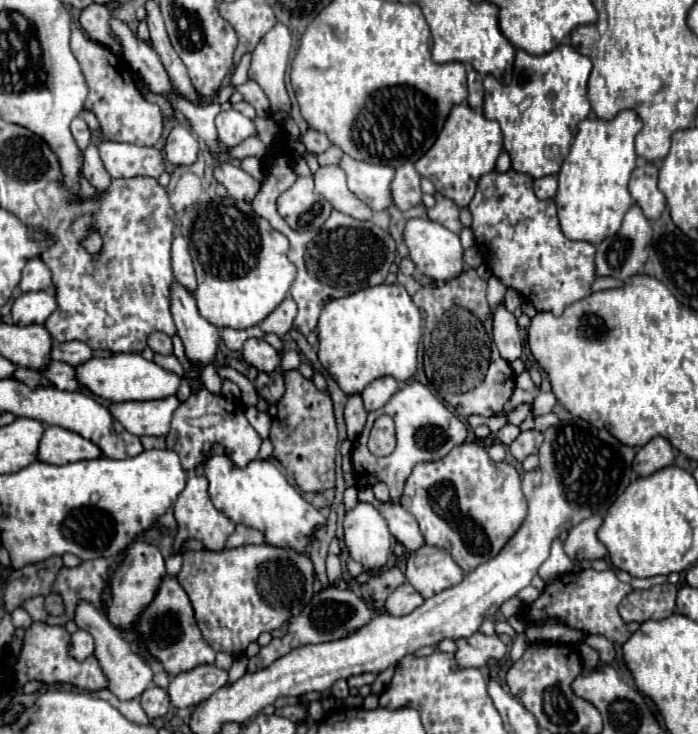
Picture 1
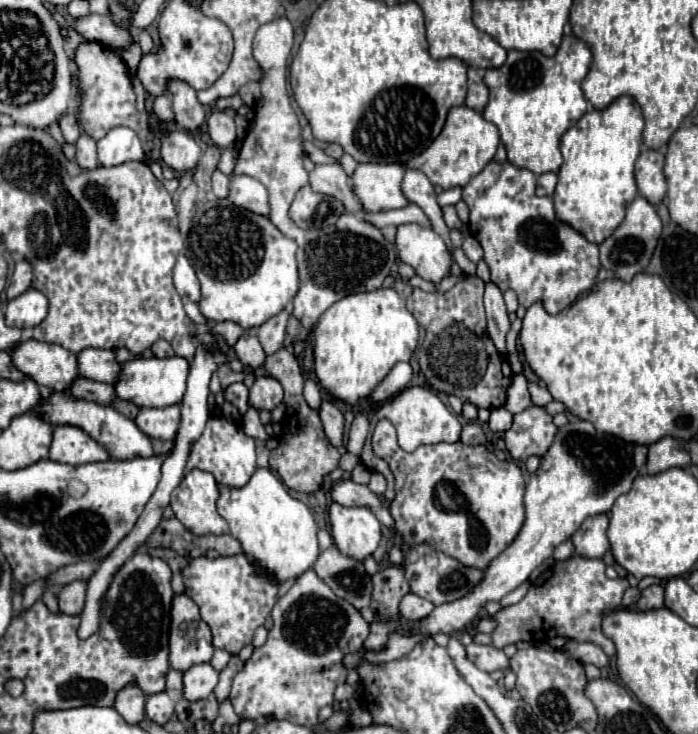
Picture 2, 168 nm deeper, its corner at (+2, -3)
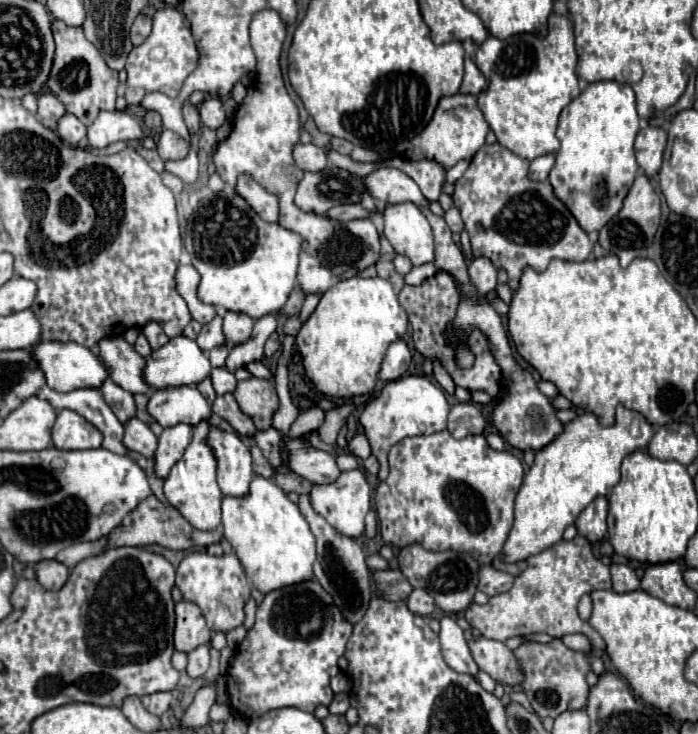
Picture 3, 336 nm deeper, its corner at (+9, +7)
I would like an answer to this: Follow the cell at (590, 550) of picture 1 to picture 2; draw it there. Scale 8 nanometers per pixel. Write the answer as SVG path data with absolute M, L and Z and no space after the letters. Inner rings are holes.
M607 514L587 518L571 538L575 544L575 552L583 554L585 558L601 558L609 550L607 526L609 526Z

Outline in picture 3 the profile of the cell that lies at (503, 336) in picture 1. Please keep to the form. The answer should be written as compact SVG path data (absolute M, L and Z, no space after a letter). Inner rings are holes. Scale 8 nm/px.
M474 258L470 264L468 264L468 274L470 274L470 280L476 288L476 292L480 296L486 296L488 292L494 292L496 290L496 268L492 266L492 262L488 258Z

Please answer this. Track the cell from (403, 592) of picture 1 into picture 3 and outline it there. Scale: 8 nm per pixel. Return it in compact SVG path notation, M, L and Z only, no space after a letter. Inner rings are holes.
M414 588L414 590L410 592L406 604L408 604L408 608L410 608L414 614L418 614L418 616L432 614L432 610L434 610L434 600L430 598L428 592L424 592L424 590L420 590L420 588Z

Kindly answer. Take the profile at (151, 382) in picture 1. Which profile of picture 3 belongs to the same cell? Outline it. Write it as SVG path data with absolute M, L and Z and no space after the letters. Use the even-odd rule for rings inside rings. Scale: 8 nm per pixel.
M186 336L172 338L166 346L144 358L144 380L150 388L180 388L202 382L212 366L198 344Z

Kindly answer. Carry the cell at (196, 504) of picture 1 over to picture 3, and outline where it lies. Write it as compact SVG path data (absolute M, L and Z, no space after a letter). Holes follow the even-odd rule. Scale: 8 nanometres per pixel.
M206 420L196 424L196 428L192 430L192 442L188 444L184 456L172 466L168 480L164 480L164 494L168 502L198 530L216 530L222 524L222 492L216 484L216 458L206 444L208 424Z

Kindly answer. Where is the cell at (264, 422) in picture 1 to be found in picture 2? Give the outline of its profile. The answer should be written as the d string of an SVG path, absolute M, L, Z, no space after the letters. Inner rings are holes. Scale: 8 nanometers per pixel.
M243 382L229 384L229 386L223 390L225 400L229 400L235 408L239 408L239 412L241 412L241 414L245 414L245 412L247 412L247 408L249 408L247 394L249 394L249 390L247 390L247 386L245 386Z

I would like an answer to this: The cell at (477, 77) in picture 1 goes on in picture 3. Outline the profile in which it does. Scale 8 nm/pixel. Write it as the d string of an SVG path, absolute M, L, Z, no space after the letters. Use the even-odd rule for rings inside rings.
M466 56L466 60L464 60L464 82L460 86L460 92L478 96L484 88L486 88L486 78L478 70L478 66L474 64L472 56Z

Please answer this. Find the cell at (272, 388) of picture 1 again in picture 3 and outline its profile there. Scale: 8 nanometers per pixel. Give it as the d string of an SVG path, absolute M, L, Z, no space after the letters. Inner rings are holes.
M248 378L238 382L234 392L240 410L250 416L258 430L266 430L272 426L272 414L278 408L278 396L272 380L264 378Z

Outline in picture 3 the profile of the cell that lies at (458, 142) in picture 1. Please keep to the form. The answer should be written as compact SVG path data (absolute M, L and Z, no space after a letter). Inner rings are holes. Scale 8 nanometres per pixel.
M454 94L444 96L438 102L438 108L430 120L430 124L414 138L398 145L399 155L406 156L408 160L432 160L438 162L444 170L452 168L460 160L472 160L474 154L484 146L486 134L490 126L484 120L484 114L476 106L476 96L470 94Z

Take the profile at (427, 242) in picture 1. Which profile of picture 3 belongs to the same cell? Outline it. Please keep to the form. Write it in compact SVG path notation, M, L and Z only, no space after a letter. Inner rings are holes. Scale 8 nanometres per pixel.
M412 202L388 204L384 210L384 236L396 254L408 256L414 266L434 260L434 236L428 220Z

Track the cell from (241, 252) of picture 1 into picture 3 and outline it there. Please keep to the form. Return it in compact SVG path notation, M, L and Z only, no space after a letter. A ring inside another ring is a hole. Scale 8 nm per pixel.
M230 188L202 198L184 236L192 266L202 276L198 298L210 306L244 312L254 320L278 312L294 288L300 242L302 238L296 232L262 220Z

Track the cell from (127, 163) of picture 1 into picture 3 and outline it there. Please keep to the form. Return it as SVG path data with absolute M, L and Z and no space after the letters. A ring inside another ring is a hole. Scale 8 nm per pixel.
M100 112L88 126L88 142L94 148L108 148L120 140L138 140L144 136L142 122L130 112Z

